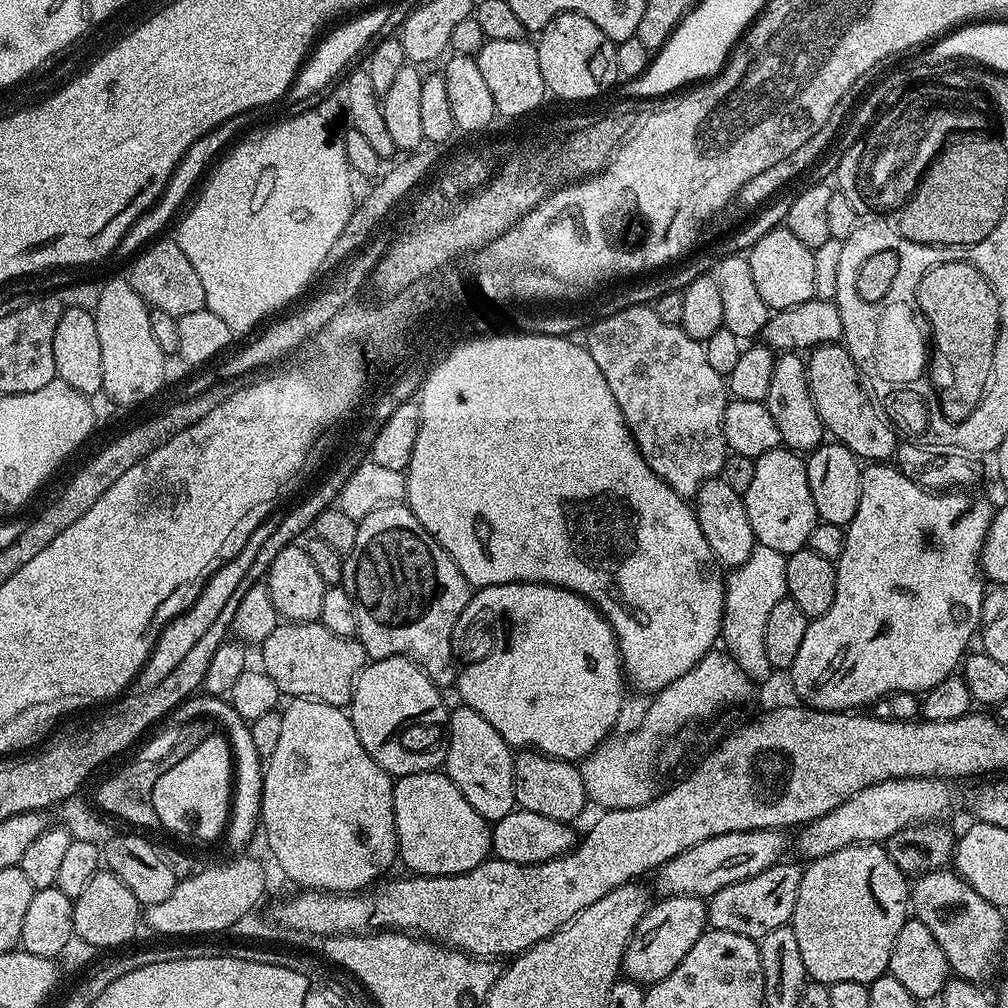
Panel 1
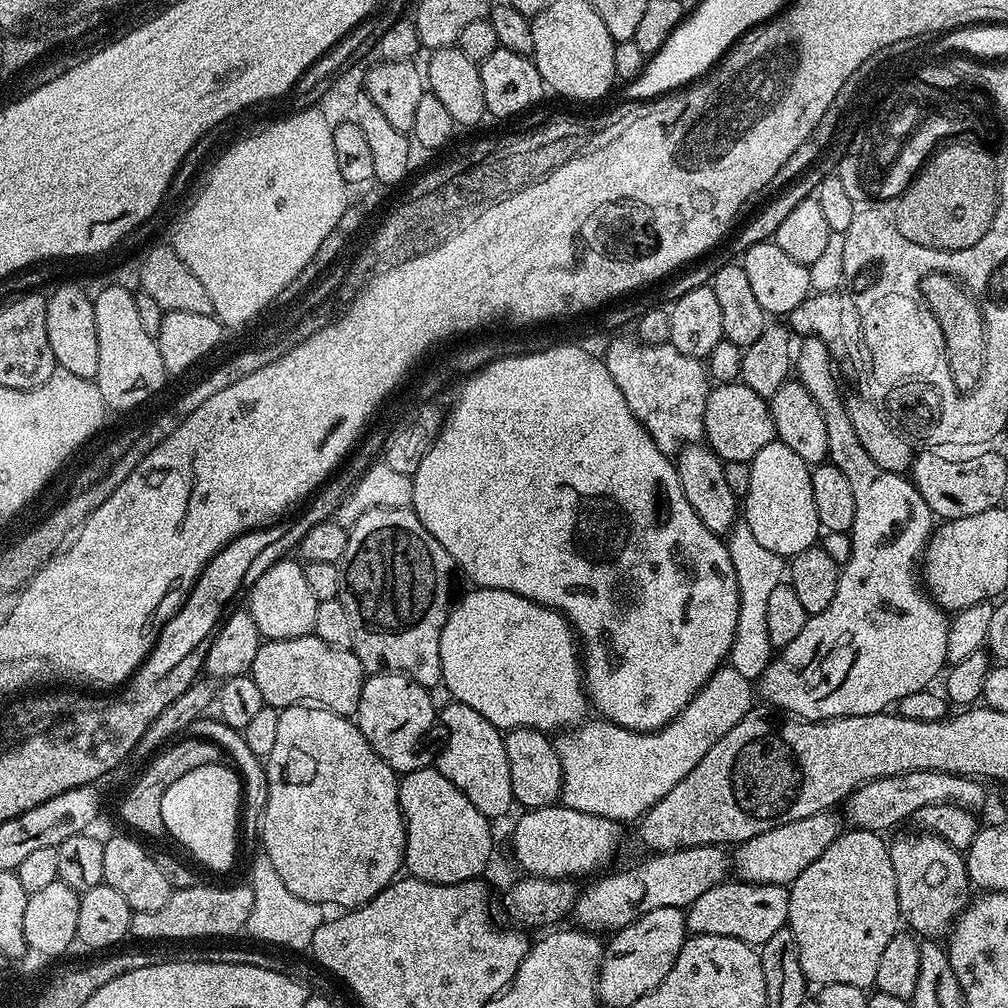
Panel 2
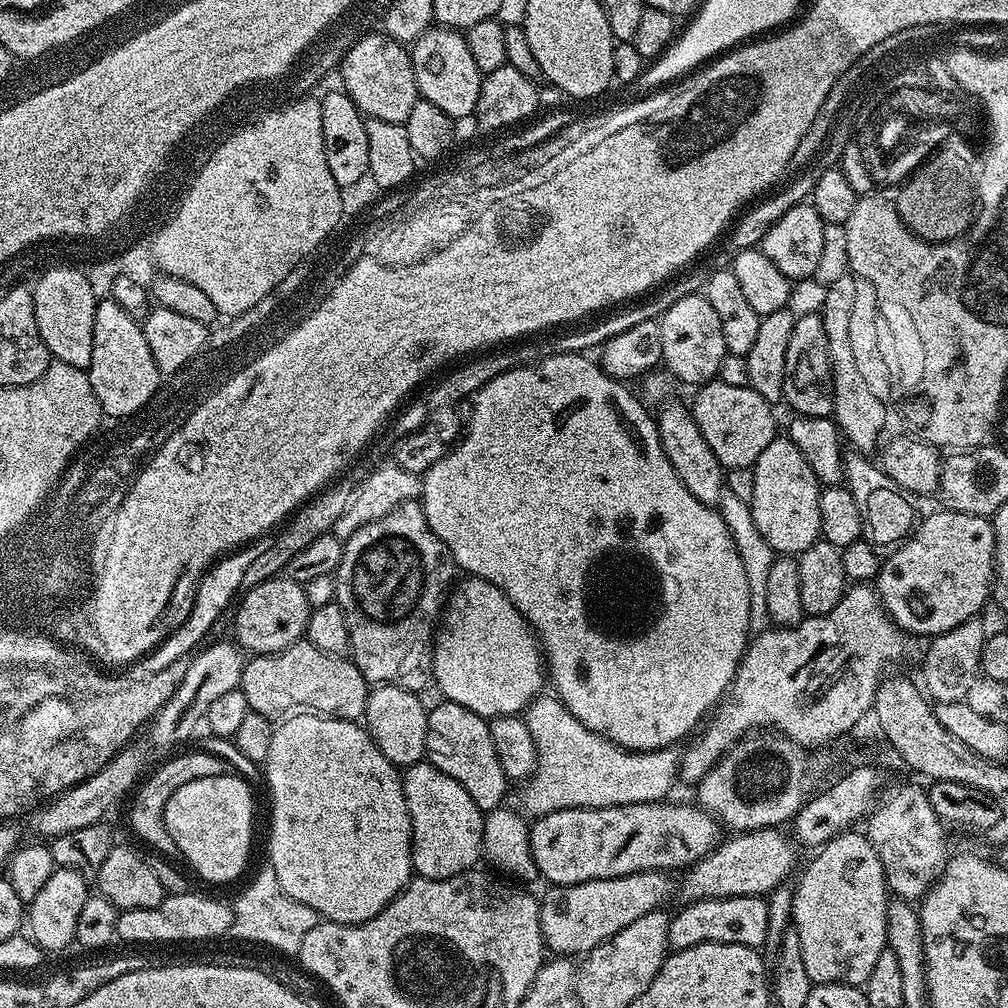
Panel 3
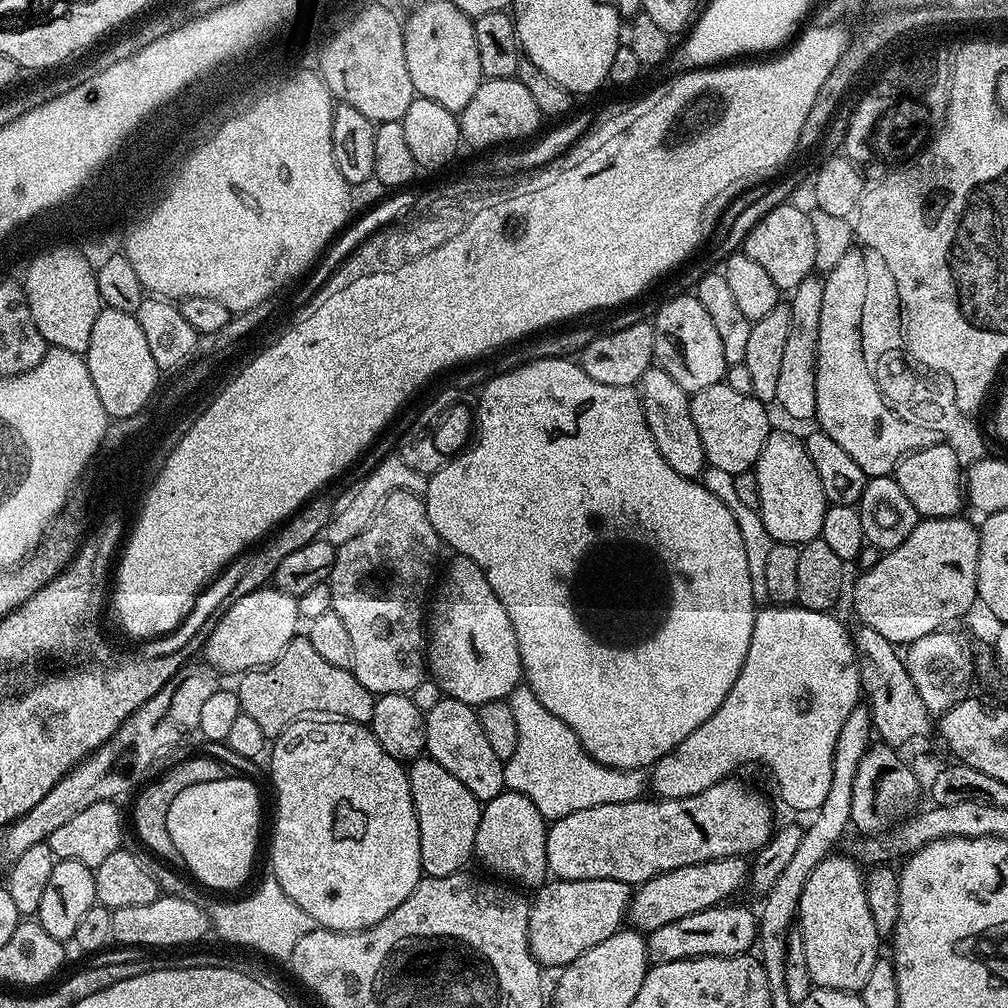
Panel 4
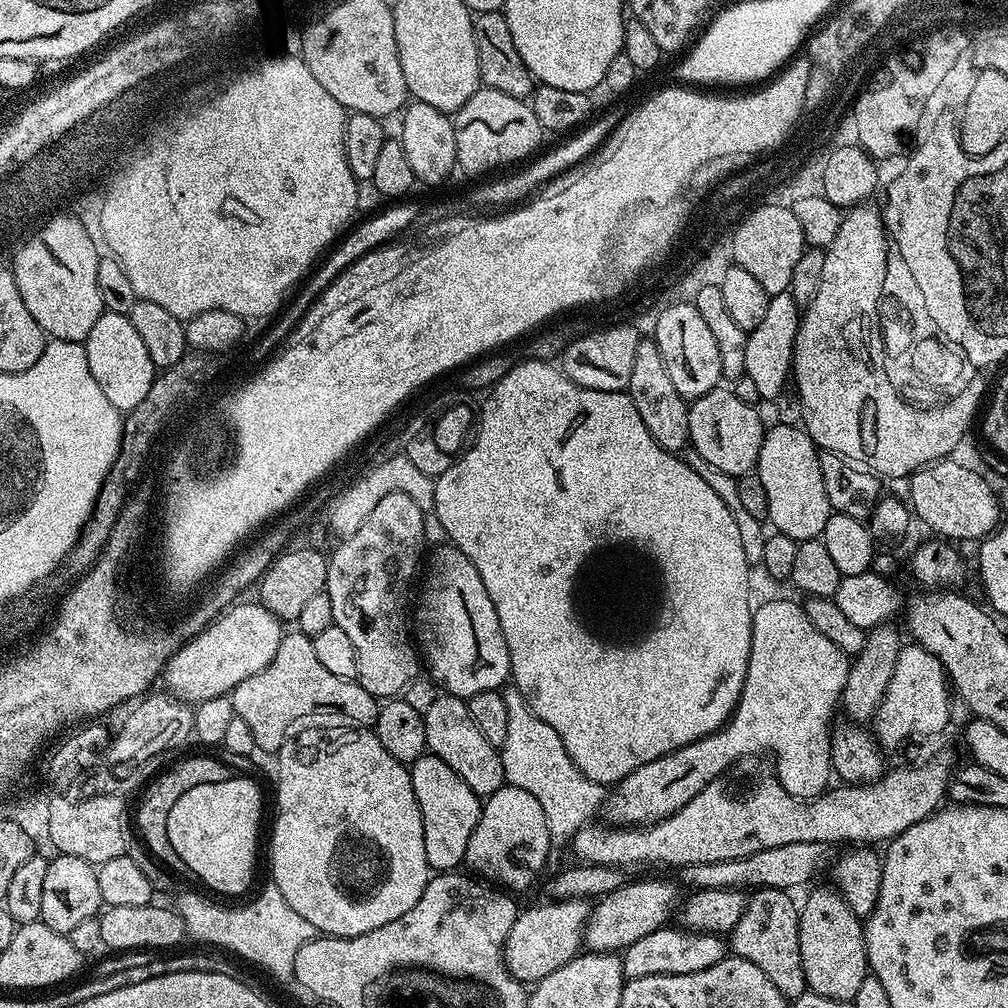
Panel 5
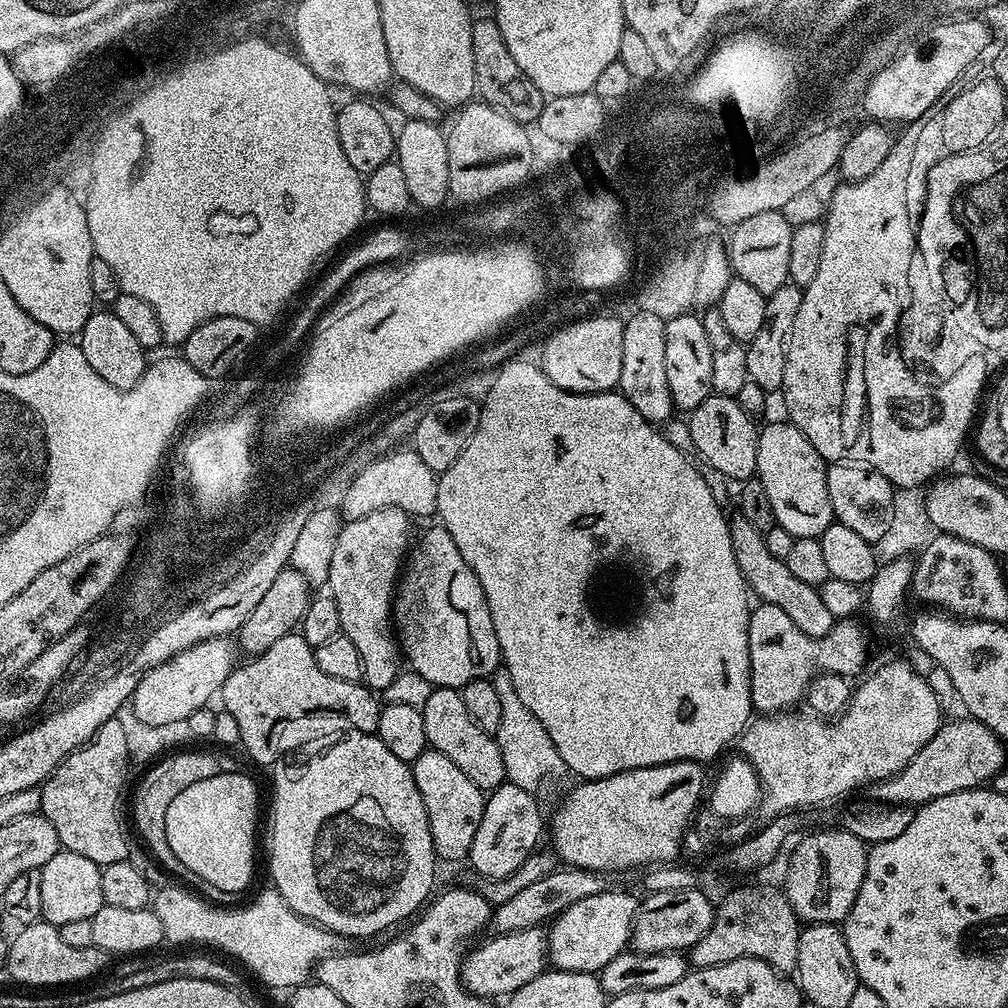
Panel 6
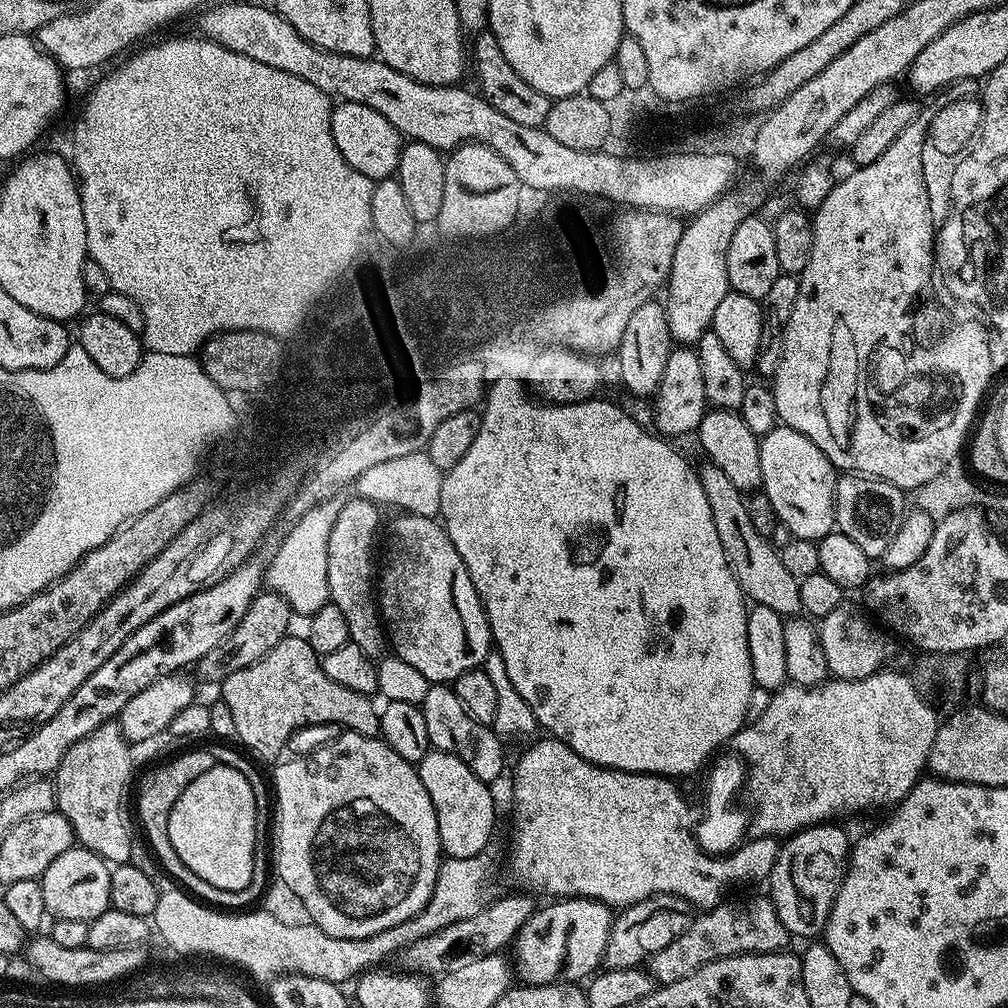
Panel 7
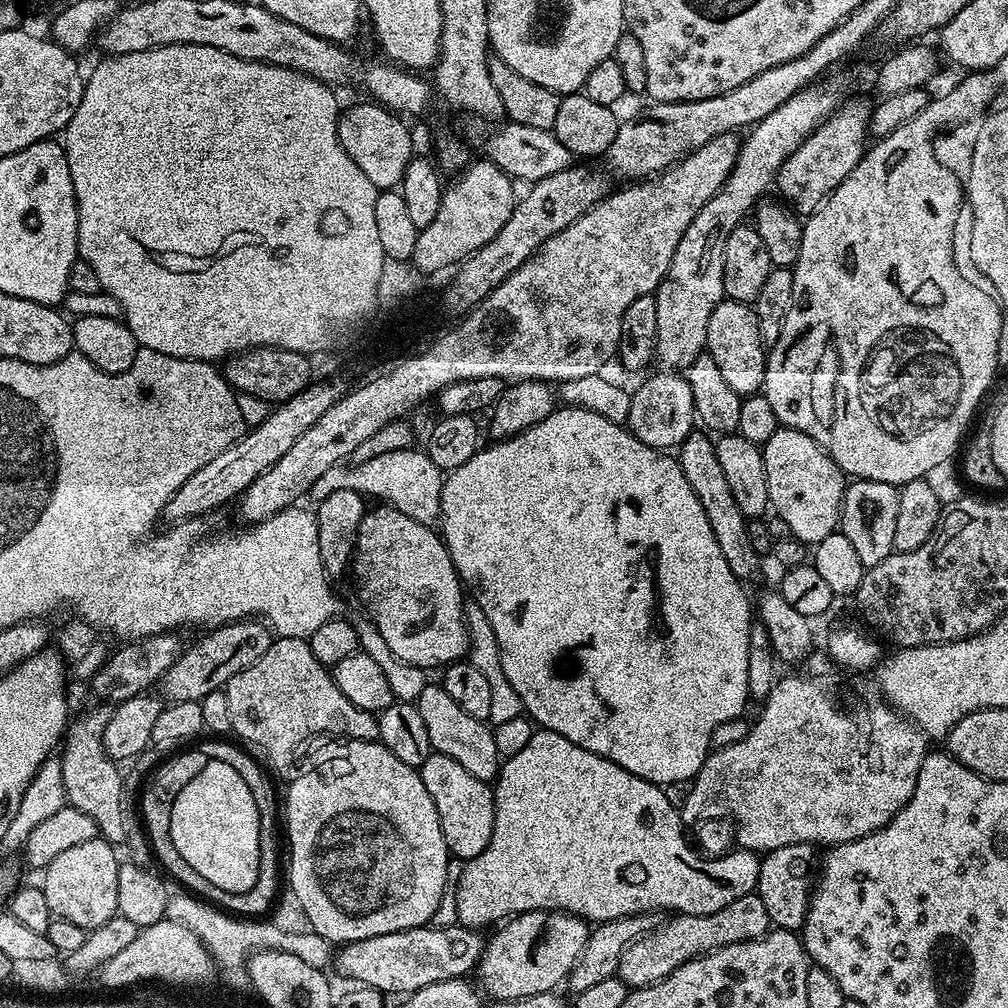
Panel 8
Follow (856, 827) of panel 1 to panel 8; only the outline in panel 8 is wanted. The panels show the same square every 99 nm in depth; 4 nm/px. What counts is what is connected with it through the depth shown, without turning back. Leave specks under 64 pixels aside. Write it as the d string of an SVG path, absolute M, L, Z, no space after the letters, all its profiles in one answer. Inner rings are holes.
M543 911L523 912L520 916L513 916L507 922L501 923L496 930L492 937L487 937L478 965L479 987L485 993L488 991L493 1001L521 1000L527 996L559 989L559 984L561 987L567 981L573 966L578 962L588 941L590 928L579 916L571 916L568 912Z

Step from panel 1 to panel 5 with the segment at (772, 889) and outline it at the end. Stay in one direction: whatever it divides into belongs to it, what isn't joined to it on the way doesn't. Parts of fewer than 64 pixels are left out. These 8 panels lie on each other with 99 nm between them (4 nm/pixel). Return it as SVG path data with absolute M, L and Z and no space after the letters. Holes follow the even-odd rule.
M665 926L638 938L629 948L623 949L620 961L628 980L650 978L662 974L698 974L698 970L710 970L726 955L726 944L714 932L690 932L683 926Z

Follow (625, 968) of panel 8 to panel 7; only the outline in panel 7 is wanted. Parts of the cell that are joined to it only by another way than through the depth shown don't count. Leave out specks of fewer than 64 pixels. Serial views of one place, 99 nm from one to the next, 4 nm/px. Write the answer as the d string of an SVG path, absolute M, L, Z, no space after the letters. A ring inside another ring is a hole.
M767 895L748 896L744 904L725 902L709 908L693 919L692 925L670 946L658 950L658 954L649 956L646 961L648 972L657 985L673 984L682 978L690 978L702 966L727 956L741 956L747 952L782 952L789 947L790 937L786 926L778 919L778 910L774 910Z

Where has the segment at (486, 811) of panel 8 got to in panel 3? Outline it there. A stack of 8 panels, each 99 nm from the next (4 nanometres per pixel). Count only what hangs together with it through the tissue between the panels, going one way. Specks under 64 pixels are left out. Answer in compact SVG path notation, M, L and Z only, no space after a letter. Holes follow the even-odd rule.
M421 762L409 764L403 769L406 806L412 823L412 866L417 877L425 880L441 880L475 869L481 862L485 813L450 778L433 764Z

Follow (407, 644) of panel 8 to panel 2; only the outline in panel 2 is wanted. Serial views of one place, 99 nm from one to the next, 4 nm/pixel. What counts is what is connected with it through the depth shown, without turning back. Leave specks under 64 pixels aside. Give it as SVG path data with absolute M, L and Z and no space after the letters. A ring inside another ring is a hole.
M479 586L471 590L451 605L446 626L442 626L442 682L450 688L453 701L478 710L486 722L501 730L536 728L545 734L556 734L565 726L579 725L589 715L590 701L582 683L578 640L566 617L510 590Z

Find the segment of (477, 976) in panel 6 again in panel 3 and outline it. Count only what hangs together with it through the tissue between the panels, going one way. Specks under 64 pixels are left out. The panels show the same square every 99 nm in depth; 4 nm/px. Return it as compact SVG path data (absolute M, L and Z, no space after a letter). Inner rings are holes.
M667 871L662 872L635 872L618 878L606 878L605 880L591 880L581 884L562 884L549 887L548 893L540 900L540 921L542 922L542 934L547 951L559 954L564 958L576 958L581 954L592 952L601 944L610 939L618 930L626 930L630 922L638 922L642 914L650 914L657 911L668 900L668 895L673 895L674 880Z

